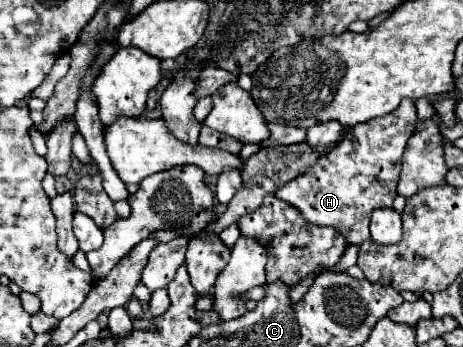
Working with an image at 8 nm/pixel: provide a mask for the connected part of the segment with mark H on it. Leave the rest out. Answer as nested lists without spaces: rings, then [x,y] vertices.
[[[402,99],[400,107],[390,115],[352,127],[350,135],[346,135],[334,151],[318,159],[310,171],[280,187],[276,197],[296,207],[306,221],[340,231],[352,245],[370,239],[368,225],[372,211],[376,207],[390,207],[398,195],[396,185],[402,165],[400,159],[410,135],[414,133],[416,119],[416,103],[412,99]]]

